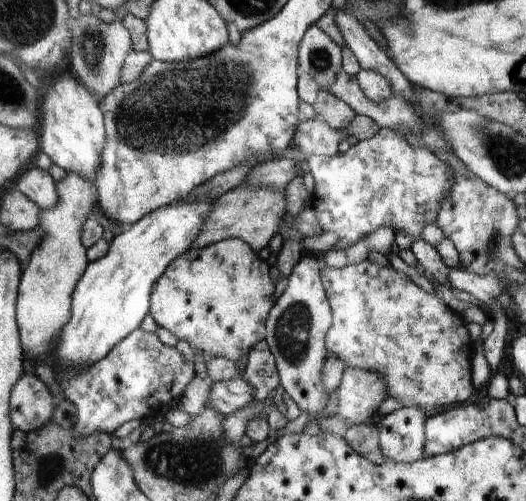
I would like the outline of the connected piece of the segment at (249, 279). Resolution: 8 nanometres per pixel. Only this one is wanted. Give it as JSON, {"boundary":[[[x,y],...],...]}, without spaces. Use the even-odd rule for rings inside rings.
{"boundary":[[[225,239],[221,243],[213,243],[206,247],[191,246],[189,251],[185,254],[178,256],[169,267],[166,267],[166,272],[158,279],[158,282],[154,284],[154,288],[150,297],[150,314],[155,320],[158,326],[167,328],[171,334],[175,334],[178,340],[185,340],[187,344],[190,344],[192,349],[197,349],[207,358],[210,357],[223,357],[236,363],[238,360],[245,360],[251,350],[261,342],[265,342],[266,322],[267,316],[270,316],[269,310],[275,308],[275,282],[271,278],[271,272],[269,272],[269,266],[259,258],[259,252],[255,252],[244,240],[241,239]]]}

